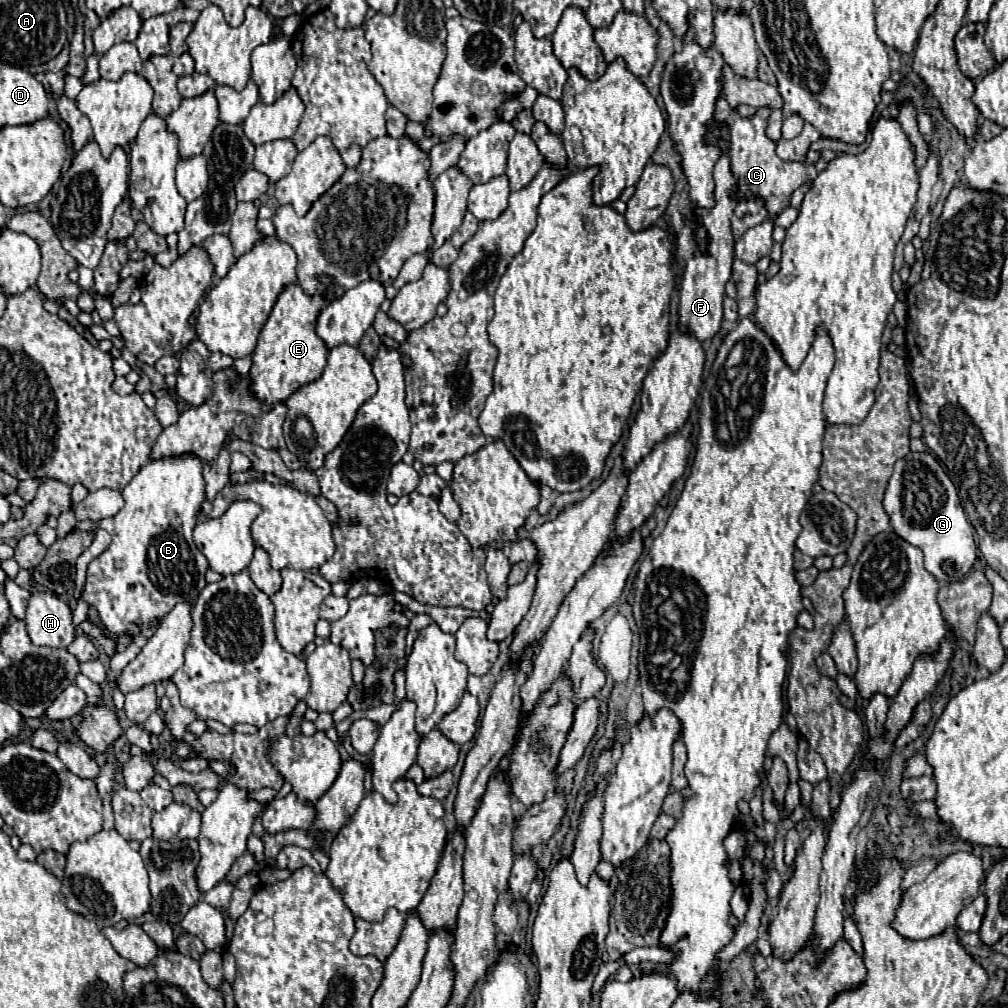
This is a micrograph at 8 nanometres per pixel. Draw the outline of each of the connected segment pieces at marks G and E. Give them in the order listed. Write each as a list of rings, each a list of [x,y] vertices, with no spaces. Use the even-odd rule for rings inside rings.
[[[909,452],[897,460],[893,474],[885,488],[883,506],[891,518],[895,534],[925,554],[925,568],[939,582],[961,580],[975,564],[977,546],[973,540],[973,526],[961,506],[959,494],[941,464],[929,452]]]
[[[289,284],[279,294],[261,334],[257,348],[253,352],[253,366],[251,366],[251,380],[253,380],[253,394],[265,404],[263,408],[269,410],[275,402],[287,400],[299,386],[313,382],[321,376],[327,364],[327,346],[317,336],[315,324],[317,316],[323,308],[329,306],[329,298],[315,294],[309,296],[303,292],[299,284]]]

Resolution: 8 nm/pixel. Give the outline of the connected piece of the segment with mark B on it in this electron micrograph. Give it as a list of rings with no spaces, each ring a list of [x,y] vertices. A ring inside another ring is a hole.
[[[195,454],[151,460],[147,466],[139,468],[139,472],[125,486],[125,506],[113,518],[97,522],[99,528],[105,528],[111,534],[113,542],[101,556],[97,556],[89,564],[83,598],[87,604],[97,608],[99,620],[109,634],[135,636],[143,628],[151,626],[155,618],[163,618],[177,602],[195,602],[199,592],[205,588],[205,570],[209,562],[195,546],[191,536],[197,524],[201,502],[205,500],[205,480],[201,470],[203,462]]]

